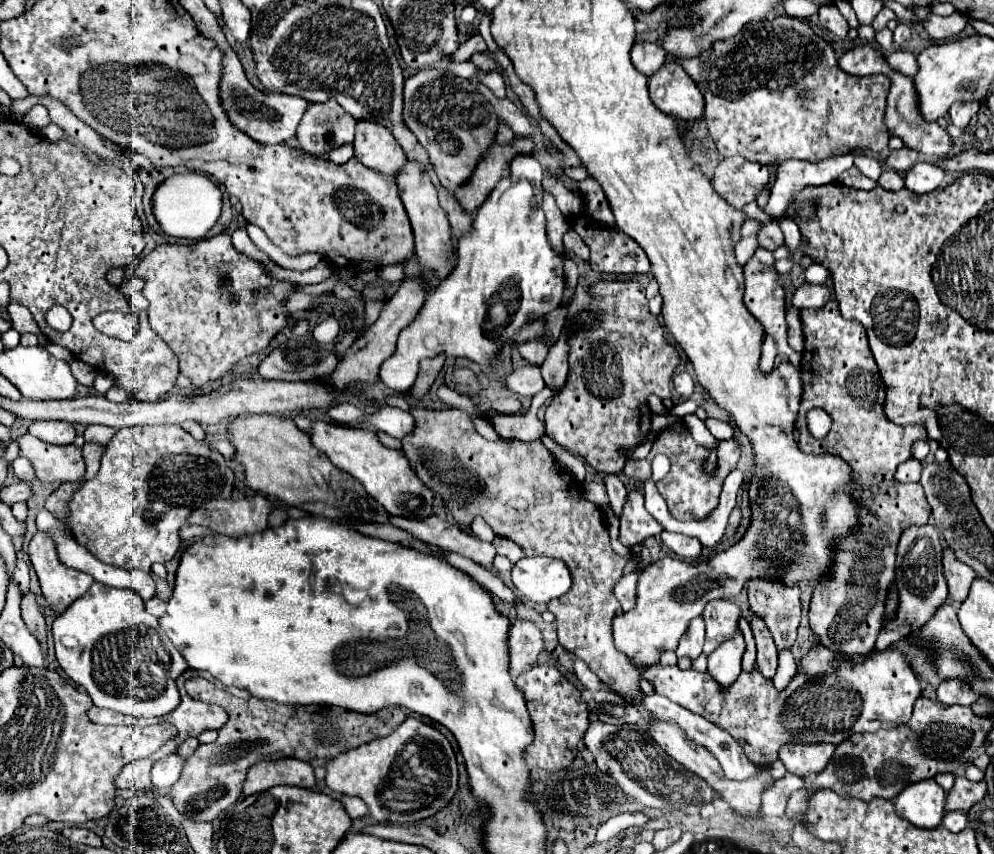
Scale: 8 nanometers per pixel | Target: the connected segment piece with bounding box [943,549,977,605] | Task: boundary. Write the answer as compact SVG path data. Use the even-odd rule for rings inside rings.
M949 549L943 551L943 571L947 575L945 579L949 585L949 601L953 605L963 603L969 595L971 583L977 579L977 573L971 567L967 567L965 563L957 561L953 551L949 551Z

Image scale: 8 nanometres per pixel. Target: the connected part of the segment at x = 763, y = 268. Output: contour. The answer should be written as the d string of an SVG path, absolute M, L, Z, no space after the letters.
M757 249L753 253L753 257L747 261L747 265L743 267L743 275L745 275L745 307L749 309L749 313L761 323L763 333L767 337L775 339L775 347L777 353L787 355L789 361L796 367L801 363L801 352L791 349L787 342L787 323L785 323L785 291L783 291L783 283L779 279L779 275L773 269L773 255L771 251L765 249Z

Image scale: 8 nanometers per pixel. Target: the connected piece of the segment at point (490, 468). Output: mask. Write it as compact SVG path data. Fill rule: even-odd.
M443 403L443 409L423 409L423 427L415 427L409 435L405 435L401 439L401 445L403 445L401 453L409 461L415 475L427 487L431 487L437 499L445 503L455 523L471 525L475 517L483 517L495 535L509 537L523 549L525 555L529 557L545 555L545 557L561 559L567 565L573 577L573 585L555 603L549 603L549 611L557 617L559 643L571 655L583 659L587 667L611 691L617 691L617 695L623 697L627 707L635 707L641 713L645 725L651 725L653 715L647 711L641 699L643 693L639 689L641 673L637 671L637 667L631 665L631 661L625 655L621 655L621 651L613 647L613 635L611 635L611 619L619 609L619 603L611 589L613 583L623 575L623 567L627 559L611 549L609 531L601 515L601 509L581 495L577 479L573 479L567 471L559 467L559 463L553 459L553 455L545 449L541 441L537 443L517 443L507 439L487 441L477 433L473 419L465 411L451 407L447 403Z

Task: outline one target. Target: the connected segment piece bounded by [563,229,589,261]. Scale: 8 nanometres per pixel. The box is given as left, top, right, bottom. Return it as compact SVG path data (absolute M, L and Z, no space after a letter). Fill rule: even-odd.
M569 229L569 233L565 233L565 237L563 237L563 245L565 245L567 249L571 249L571 251L573 251L577 257L581 257L583 261L589 259L589 249L585 247L583 239L581 239L573 229Z

